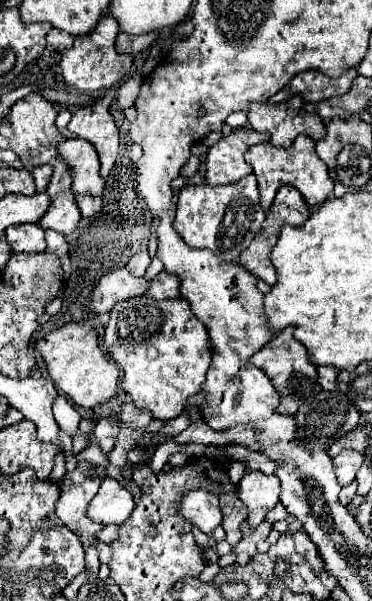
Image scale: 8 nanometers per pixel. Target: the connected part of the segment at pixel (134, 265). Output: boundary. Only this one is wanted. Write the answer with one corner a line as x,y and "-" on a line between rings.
143,250
143,252
137,252
131,260
129,260
129,270
135,274
135,276
143,276
145,272
147,272
147,268
149,268
149,262
151,262
151,256
149,256
149,252
147,250

